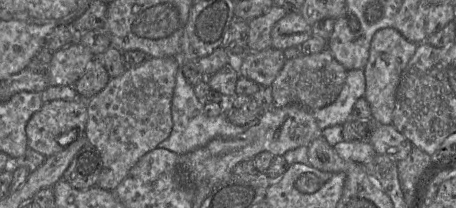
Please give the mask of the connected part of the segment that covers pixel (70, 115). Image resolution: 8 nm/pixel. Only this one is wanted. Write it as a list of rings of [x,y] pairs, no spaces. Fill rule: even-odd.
[[[77,97],[74,100],[53,100],[43,103],[29,119],[26,125],[27,144],[46,158],[57,154],[72,144],[79,135],[85,134],[87,116],[87,100]]]

